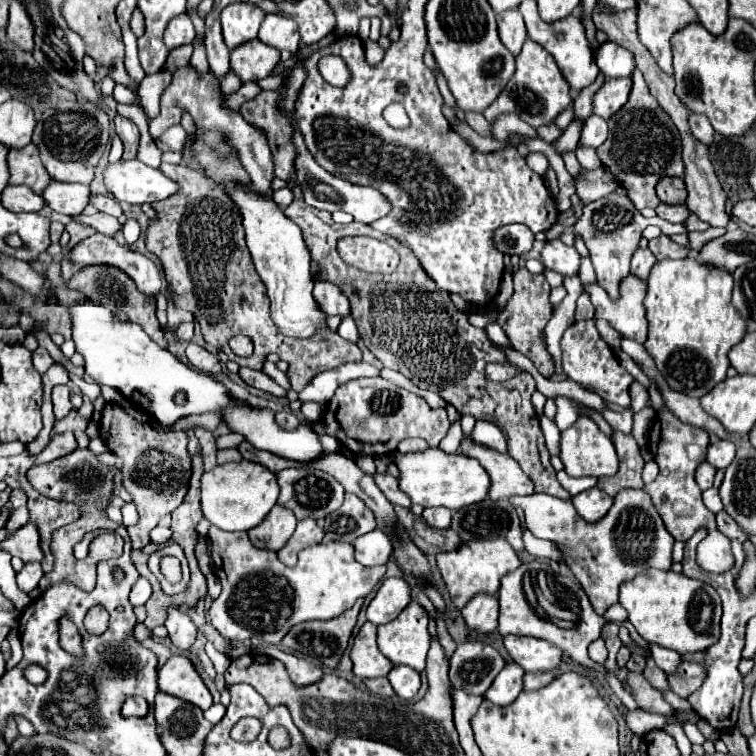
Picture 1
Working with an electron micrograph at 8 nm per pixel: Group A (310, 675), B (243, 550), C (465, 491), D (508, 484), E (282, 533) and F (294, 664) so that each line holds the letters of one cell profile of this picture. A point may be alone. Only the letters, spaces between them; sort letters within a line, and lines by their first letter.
A F
B
C
D
E

